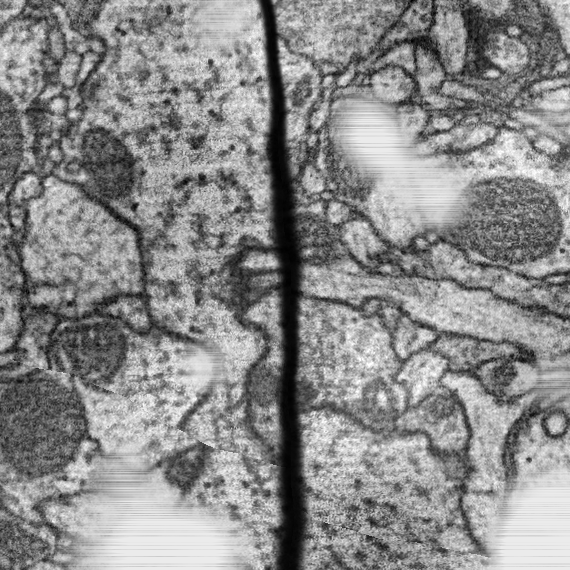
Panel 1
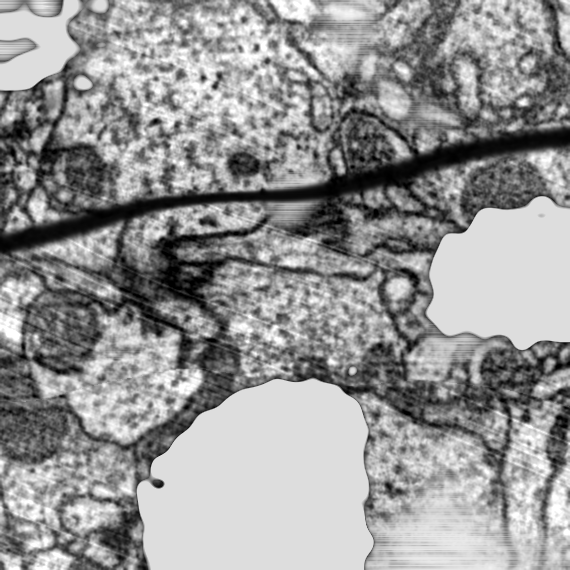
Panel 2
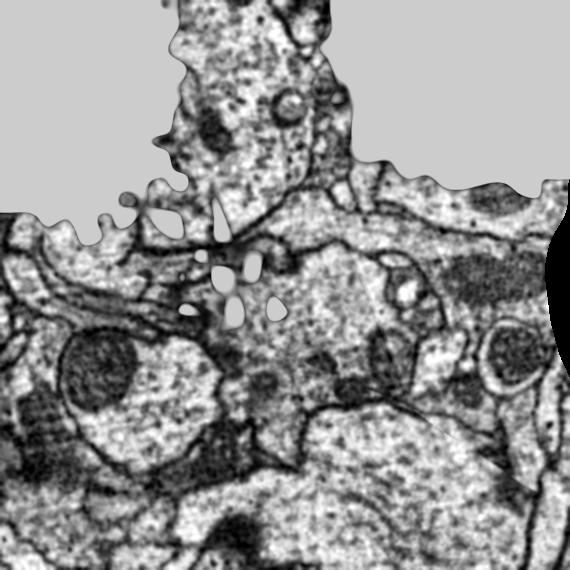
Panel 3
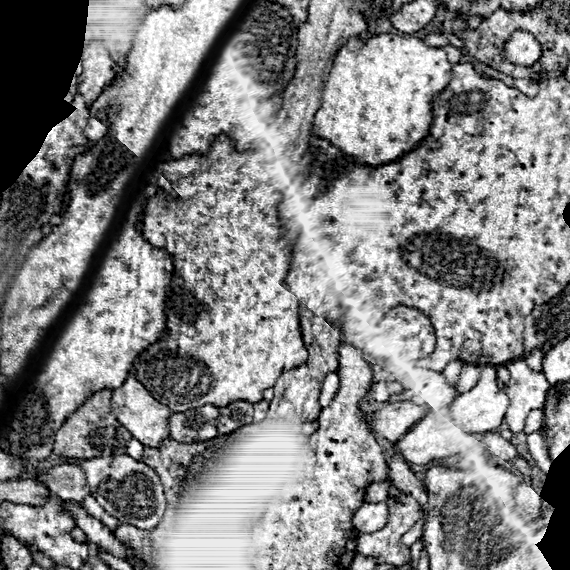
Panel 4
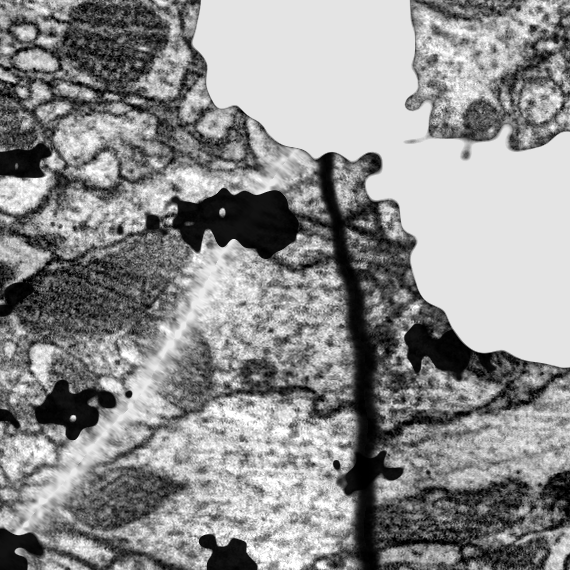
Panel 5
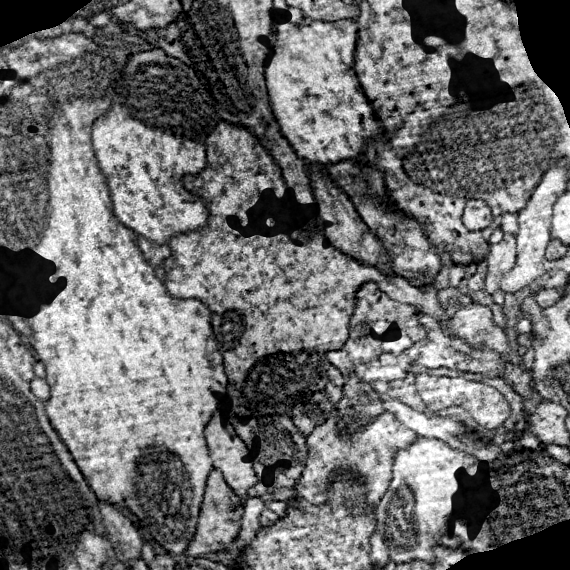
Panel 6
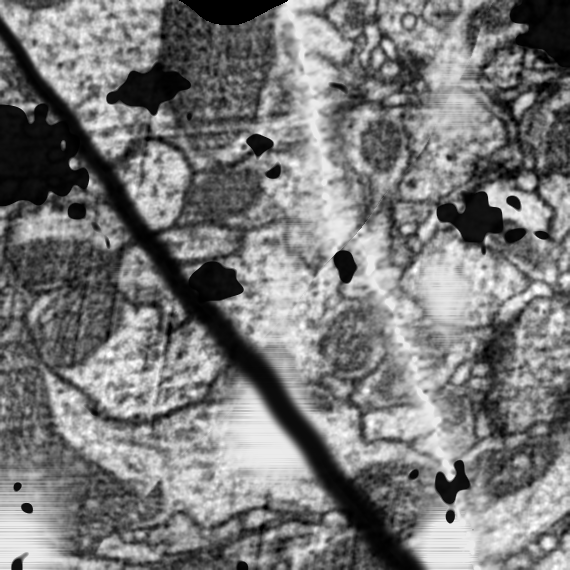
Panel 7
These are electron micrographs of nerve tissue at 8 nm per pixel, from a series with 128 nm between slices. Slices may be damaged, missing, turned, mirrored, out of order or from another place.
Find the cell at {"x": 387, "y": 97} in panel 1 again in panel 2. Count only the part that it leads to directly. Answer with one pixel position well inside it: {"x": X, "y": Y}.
{"x": 392, "y": 98}

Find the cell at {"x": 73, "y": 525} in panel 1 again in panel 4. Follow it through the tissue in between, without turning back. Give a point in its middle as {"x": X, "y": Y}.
{"x": 98, "y": 67}

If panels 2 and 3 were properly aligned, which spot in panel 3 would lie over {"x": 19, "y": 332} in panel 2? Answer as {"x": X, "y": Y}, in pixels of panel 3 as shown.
{"x": 58, "y": 380}

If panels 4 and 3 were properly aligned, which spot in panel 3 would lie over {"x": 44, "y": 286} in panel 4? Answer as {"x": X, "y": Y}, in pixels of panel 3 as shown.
{"x": 363, "y": 562}

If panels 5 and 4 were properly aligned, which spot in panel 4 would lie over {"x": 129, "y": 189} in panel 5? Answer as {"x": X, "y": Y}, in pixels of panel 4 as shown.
{"x": 337, "y": 484}

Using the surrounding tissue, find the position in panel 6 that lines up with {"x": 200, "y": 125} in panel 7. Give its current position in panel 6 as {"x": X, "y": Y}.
{"x": 432, "y": 147}

